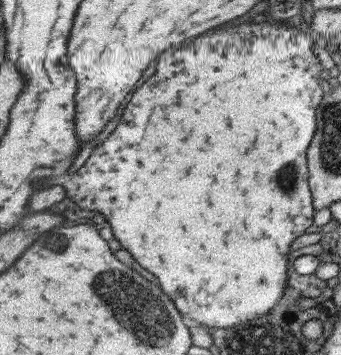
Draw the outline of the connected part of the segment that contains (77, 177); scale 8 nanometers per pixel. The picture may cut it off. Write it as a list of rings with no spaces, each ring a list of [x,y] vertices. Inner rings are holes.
[[[265,16],[260,23],[241,22],[235,26],[217,26],[193,38],[193,42],[185,46],[185,42],[165,49],[157,58],[157,68],[151,78],[147,78],[139,88],[131,94],[127,108],[123,110],[115,130],[90,152],[85,163],[73,174],[51,177],[49,184],[59,184],[65,190],[65,197],[73,201],[81,210],[93,211],[103,214],[109,222],[115,240],[127,250],[139,266],[151,272],[163,294],[175,304],[177,312],[191,318],[197,326],[209,328],[233,328],[239,324],[239,331],[243,330],[241,322],[255,320],[265,316],[275,304],[283,297],[287,288],[287,252],[295,238],[313,224],[311,217],[314,214],[312,197],[307,188],[307,166],[305,166],[305,148],[313,138],[316,120],[315,111],[323,92],[318,85],[321,65],[312,47],[317,38],[311,34],[299,31],[298,27],[290,27],[286,22],[276,22]],[[177,288],[183,288],[183,296],[177,296]]]

